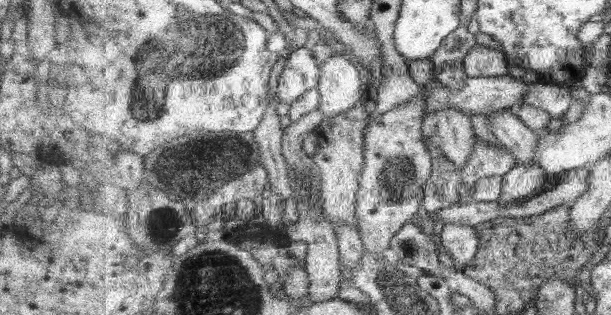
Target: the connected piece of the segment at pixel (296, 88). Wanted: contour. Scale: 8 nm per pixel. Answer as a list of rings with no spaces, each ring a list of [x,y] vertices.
[[[302,47],[291,52],[285,62],[276,90],[277,97],[286,104],[302,98],[310,89],[317,88],[321,67],[312,50]]]

